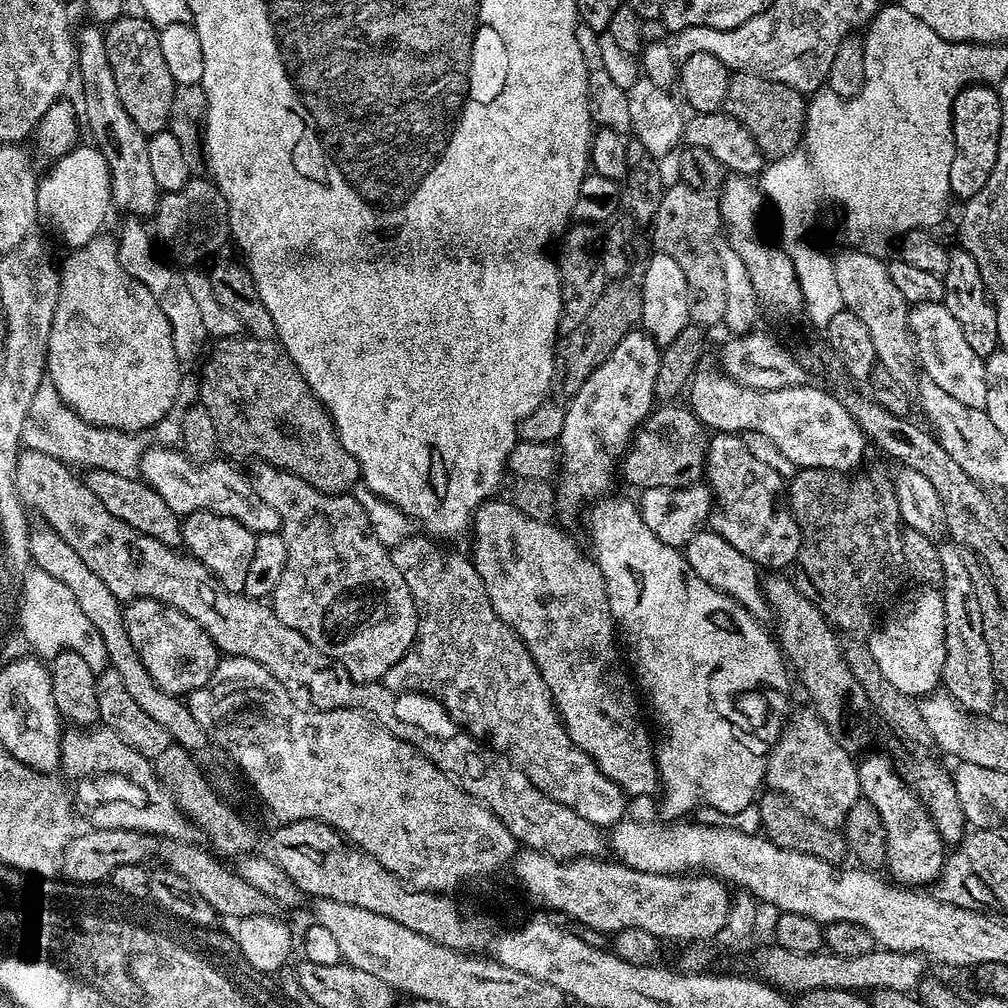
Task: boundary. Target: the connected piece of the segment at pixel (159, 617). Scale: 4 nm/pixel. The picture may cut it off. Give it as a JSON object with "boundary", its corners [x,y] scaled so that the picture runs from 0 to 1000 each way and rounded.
{"boundary":[[[132,595],[122,606],[129,635],[140,651],[145,665],[148,666],[149,673],[161,685],[168,687],[171,690],[183,692],[187,688],[205,680],[216,658],[216,644],[209,631],[204,629],[204,625],[200,621],[196,621],[196,617],[192,617],[192,613],[181,609],[181,605],[177,605],[173,601],[156,595]]]}

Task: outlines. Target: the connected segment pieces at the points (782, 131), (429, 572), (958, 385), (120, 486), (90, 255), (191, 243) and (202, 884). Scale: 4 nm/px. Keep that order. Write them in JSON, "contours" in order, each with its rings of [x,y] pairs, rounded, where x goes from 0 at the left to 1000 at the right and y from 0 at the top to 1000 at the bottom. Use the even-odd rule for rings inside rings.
{"contours":[[[[727,70],[722,76],[717,110],[725,113],[752,141],[756,153],[763,160],[791,150],[798,137],[800,95],[774,80],[766,80],[753,71]]],[[[410,530],[388,545],[391,562],[395,562],[395,569],[403,573],[417,616],[413,622],[413,638],[394,659],[383,665],[379,677],[392,687],[420,687],[433,691],[445,707],[461,710],[459,721],[469,731],[484,733],[494,745],[500,746],[496,748],[502,748],[503,753],[514,759],[534,784],[594,822],[606,822],[616,813],[621,788],[608,774],[601,772],[565,732],[526,645],[522,645],[514,629],[494,613],[467,555],[452,548],[439,548],[436,543],[439,544],[432,535]]],[[[937,301],[910,302],[902,309],[901,318],[912,360],[917,360],[916,372],[927,375],[938,391],[950,395],[950,399],[957,403],[976,406],[979,387],[977,354],[966,351],[966,346],[958,340],[950,319],[946,319],[946,312],[938,308]]],[[[93,464],[86,465],[81,475],[89,490],[93,490],[93,494],[97,494],[97,498],[101,498],[101,502],[105,502],[109,510],[113,510],[113,514],[121,514],[121,518],[133,522],[133,526],[144,528],[149,534],[157,534],[157,538],[170,544],[178,545],[182,541],[181,513],[173,506],[169,506],[169,502],[165,502],[161,495],[161,490],[153,487],[142,475],[121,474],[120,471],[111,470],[108,466]]],[[[98,232],[85,240],[79,246],[72,246],[66,251],[67,259],[63,259],[60,268],[60,299],[54,312],[54,323],[50,327],[50,339],[48,340],[48,368],[46,373],[57,384],[62,396],[85,419],[95,421],[97,424],[112,425],[115,428],[134,431],[142,425],[151,425],[171,404],[175,401],[175,392],[179,389],[179,366],[181,360],[174,353],[173,342],[170,339],[169,319],[161,312],[160,304],[153,298],[153,293],[145,284],[130,275],[118,259],[116,239],[105,232]]],[[[189,177],[180,188],[162,191],[156,200],[154,218],[154,237],[167,245],[168,252],[176,259],[171,258],[179,264],[197,263],[197,258],[204,257],[228,238],[224,196],[220,196],[220,188],[209,177]]],[[[162,832],[157,839],[157,851],[160,851],[160,853],[162,855],[160,855],[166,862],[169,862],[170,864],[172,864],[174,867],[176,867],[177,869],[183,871],[186,873],[187,877],[190,880],[190,882],[192,882],[193,885],[196,885],[196,887],[198,887],[198,889],[200,889],[200,891],[204,892],[206,894],[206,896],[208,897],[208,899],[210,899],[213,908],[216,908],[217,910],[224,910],[224,911],[228,911],[228,913],[231,914],[235,914],[235,913],[239,913],[242,910],[254,910],[254,909],[270,909],[273,908],[275,906],[276,903],[276,898],[274,893],[268,891],[268,889],[266,887],[261,887],[260,883],[258,883],[257,881],[255,881],[254,879],[249,879],[248,875],[244,875],[244,873],[242,871],[240,871],[239,868],[237,868],[235,865],[233,865],[233,862],[230,862],[227,858],[226,860],[222,859],[221,857],[223,857],[216,849],[212,848],[207,842],[200,842],[198,840],[196,840],[195,836],[189,835],[189,834],[177,834],[177,833],[164,833]]]]}

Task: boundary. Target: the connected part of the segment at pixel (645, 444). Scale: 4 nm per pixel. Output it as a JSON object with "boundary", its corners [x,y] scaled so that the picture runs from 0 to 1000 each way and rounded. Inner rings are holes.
{"boundary":[[[667,401],[661,402],[660,405],[648,404],[641,416],[632,425],[623,447],[617,453],[619,476],[623,480],[628,480],[631,486],[640,484],[680,484],[686,480],[695,479],[702,458],[703,430],[700,428],[697,419],[687,410],[686,404],[678,404],[670,405]]]}

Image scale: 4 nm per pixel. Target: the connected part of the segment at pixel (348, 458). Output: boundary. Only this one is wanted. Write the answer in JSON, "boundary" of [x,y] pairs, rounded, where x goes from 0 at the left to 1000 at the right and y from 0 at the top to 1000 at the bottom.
{"boundary":[[[239,331],[226,336],[215,336],[209,345],[201,358],[202,366],[198,369],[196,397],[208,411],[208,415],[212,415],[212,427],[218,436],[218,448],[235,452],[230,453],[235,457],[249,457],[253,454],[255,457],[271,460],[274,464],[300,474],[317,488],[348,489],[357,476],[355,458],[347,450],[347,446],[339,442],[329,412],[308,387],[304,375],[300,375],[296,363],[290,358],[288,351],[284,351],[281,343],[273,336],[258,337],[254,333]]]}

